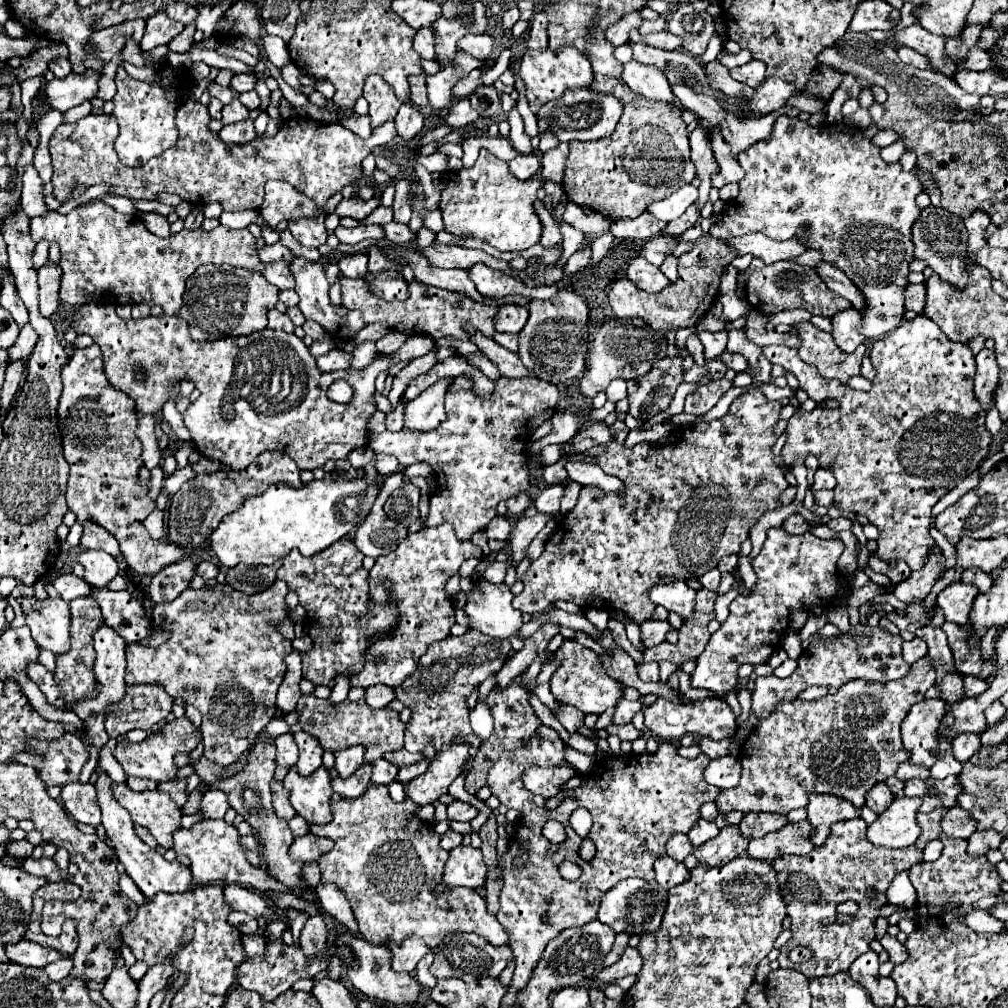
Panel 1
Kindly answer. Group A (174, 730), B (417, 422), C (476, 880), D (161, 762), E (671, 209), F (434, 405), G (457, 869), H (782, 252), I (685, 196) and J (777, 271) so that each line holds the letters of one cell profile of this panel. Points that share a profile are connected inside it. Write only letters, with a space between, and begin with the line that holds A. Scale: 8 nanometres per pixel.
A D
B F
C G
E I
H
J

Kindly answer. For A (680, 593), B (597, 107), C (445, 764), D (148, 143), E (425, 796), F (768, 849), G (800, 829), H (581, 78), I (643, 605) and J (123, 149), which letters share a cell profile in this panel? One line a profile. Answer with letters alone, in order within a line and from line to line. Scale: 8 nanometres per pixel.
A
B
C E
D J
F G
H
I

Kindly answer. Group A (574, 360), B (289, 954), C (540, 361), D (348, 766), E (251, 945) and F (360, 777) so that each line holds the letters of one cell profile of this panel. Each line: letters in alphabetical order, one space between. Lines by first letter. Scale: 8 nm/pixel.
A C
B
D
E
F

